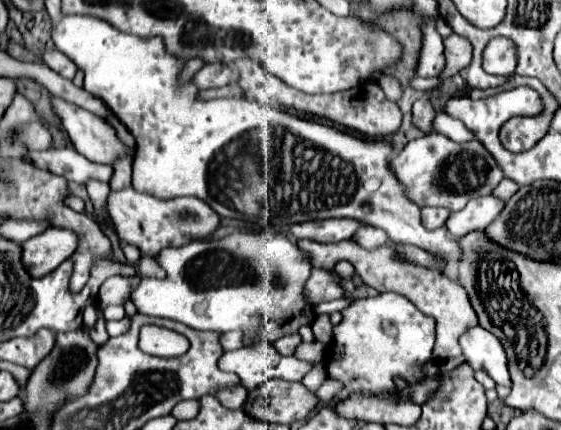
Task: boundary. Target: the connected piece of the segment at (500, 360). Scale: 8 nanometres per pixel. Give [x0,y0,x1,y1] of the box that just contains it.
[459,326,511,386]

